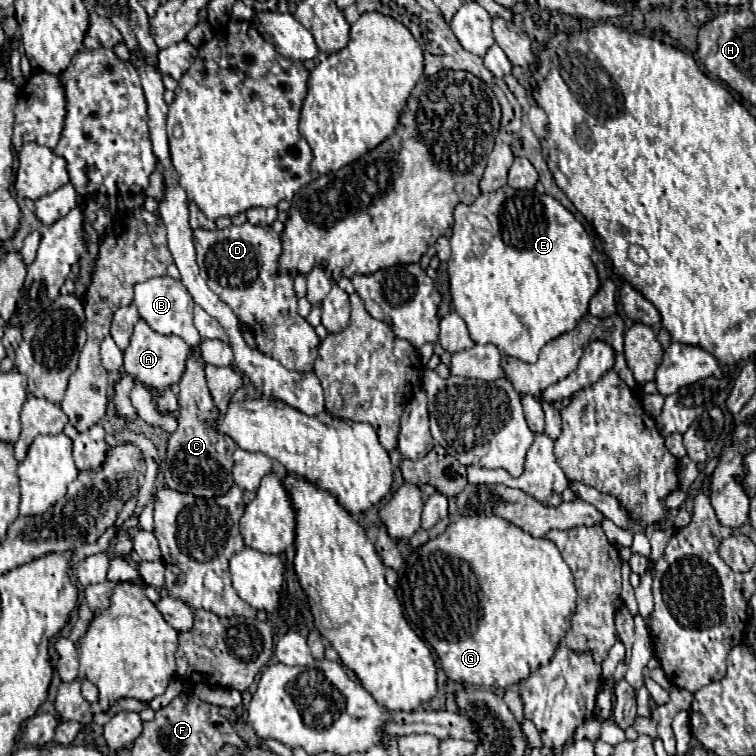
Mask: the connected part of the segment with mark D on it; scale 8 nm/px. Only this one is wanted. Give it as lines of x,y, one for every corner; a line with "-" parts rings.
246,221
244,225
230,225
228,229
194,229
194,247
200,275
232,313
252,329
258,349
280,361
286,369
312,371
320,341
314,327
298,315
292,287
294,277
274,275
282,253
280,235
272,227
250,225

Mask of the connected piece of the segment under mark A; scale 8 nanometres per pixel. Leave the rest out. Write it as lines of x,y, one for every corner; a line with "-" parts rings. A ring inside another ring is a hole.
140,319
134,327
128,347
124,349
124,369
134,379
142,381
146,387
170,387
180,381
184,373
184,363
190,347
178,335
160,335
148,327
144,319

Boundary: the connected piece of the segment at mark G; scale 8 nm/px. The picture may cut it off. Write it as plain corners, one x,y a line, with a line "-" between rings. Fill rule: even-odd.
496,515
460,517
450,523
442,535
430,539
408,557
406,575
412,587
418,629
434,647
444,673
452,681
480,687
516,685
532,669
548,663
568,631
576,601
574,577
558,547
550,539
532,537

